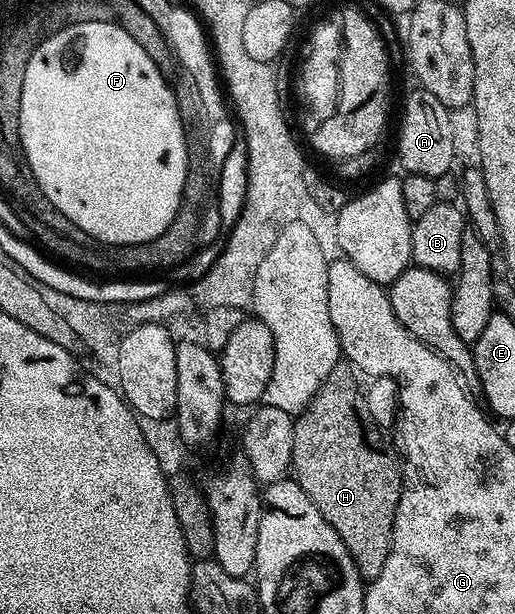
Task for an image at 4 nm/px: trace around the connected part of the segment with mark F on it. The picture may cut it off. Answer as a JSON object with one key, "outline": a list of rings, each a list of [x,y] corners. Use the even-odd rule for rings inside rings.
{"outline":[[[97,26],[64,28],[60,36],[52,36],[51,42],[40,44],[32,70],[28,72],[28,88],[24,90],[24,98],[20,100],[22,134],[26,134],[26,150],[30,150],[30,162],[34,162],[38,178],[42,178],[42,186],[46,186],[54,202],[58,202],[58,206],[62,206],[62,210],[66,210],[66,214],[70,214],[70,218],[78,222],[78,226],[86,226],[86,230],[90,230],[90,234],[98,234],[98,238],[110,238],[110,242],[127,242],[130,246],[156,240],[165,232],[168,224],[172,224],[180,208],[186,167],[186,163],[182,161],[182,130],[178,130],[178,114],[174,114],[180,102],[170,91],[171,83],[168,78],[158,78],[158,74],[154,74],[150,58],[146,58],[146,54],[142,54],[138,46],[124,41],[119,33]]]}

